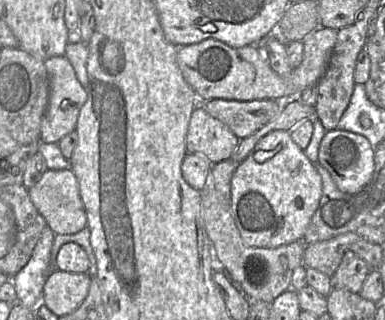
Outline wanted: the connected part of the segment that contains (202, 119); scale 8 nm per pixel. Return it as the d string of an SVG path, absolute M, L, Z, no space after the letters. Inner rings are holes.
M195 106L186 134L187 152L202 155L215 164L230 159L239 141L226 124L211 116L202 106Z

